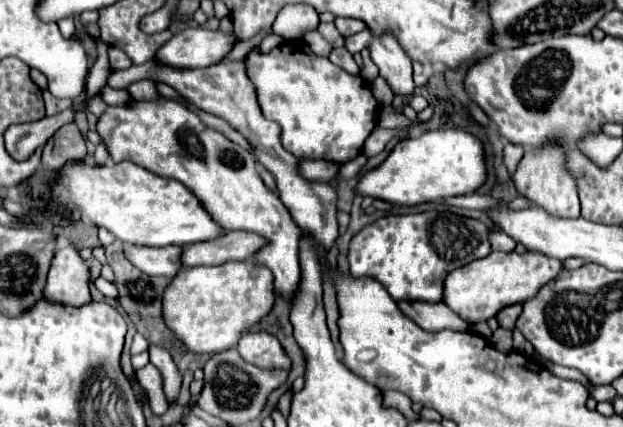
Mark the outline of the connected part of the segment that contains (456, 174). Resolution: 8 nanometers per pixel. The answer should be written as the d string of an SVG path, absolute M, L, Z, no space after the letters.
M462 129L426 131L420 137L402 139L378 167L366 171L360 177L354 191L360 197L372 197L390 205L412 207L452 195L474 193L484 183L484 175L484 149L474 135Z

